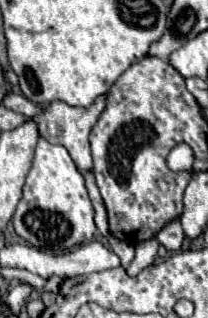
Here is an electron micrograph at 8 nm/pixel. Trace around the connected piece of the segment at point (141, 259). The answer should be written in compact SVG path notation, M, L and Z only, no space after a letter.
M156 238L135 244L135 256L132 262L126 267L126 273L129 276L136 276L144 268L147 268L156 259L156 252L159 248L159 242Z

